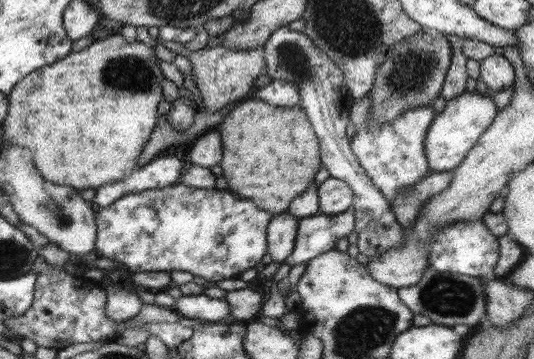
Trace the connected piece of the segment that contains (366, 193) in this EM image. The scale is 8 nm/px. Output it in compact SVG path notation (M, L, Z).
M288 25L274 30L269 35L265 47L265 75L272 79L293 82L300 90L300 107L308 116L318 138L322 165L330 172L329 176L346 182L353 191L353 210L355 234L358 236L357 248L368 258L375 258L390 248L404 245L404 228L396 219L395 213L385 195L373 184L371 177L360 165L347 140L347 124L353 118L352 96L344 85L341 68L329 58L313 39L303 31L291 30Z

